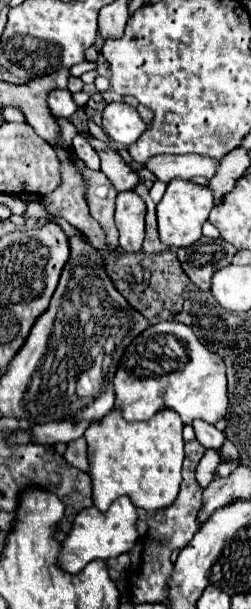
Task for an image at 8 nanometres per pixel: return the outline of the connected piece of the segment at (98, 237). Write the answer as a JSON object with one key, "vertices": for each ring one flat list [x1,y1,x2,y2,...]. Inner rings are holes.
{"vertices":[[54,145,54,149,62,161,64,185,60,185,60,189,52,191,48,197,40,197,40,203,46,205,48,213,64,217,72,227,82,231,100,251,108,251,104,229,94,217,90,217,88,205,84,201,84,181,80,181,80,173,76,173,76,167,62,147]]}

